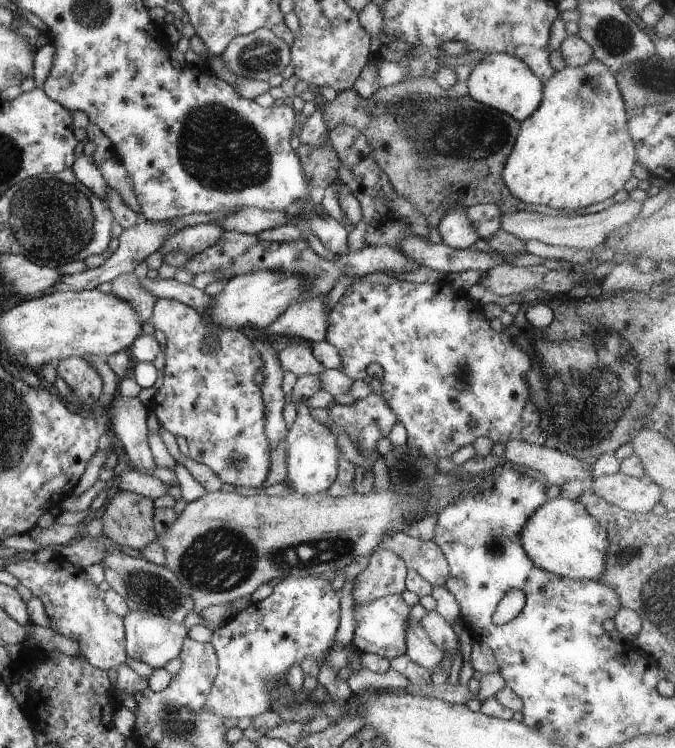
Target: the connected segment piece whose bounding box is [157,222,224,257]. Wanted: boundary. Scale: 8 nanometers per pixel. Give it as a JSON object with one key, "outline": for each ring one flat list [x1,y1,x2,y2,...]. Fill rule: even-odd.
{"outline":[[217,222,188,226,168,236,157,254,166,257,173,251,183,251,188,255,196,255,216,243,223,232]]}

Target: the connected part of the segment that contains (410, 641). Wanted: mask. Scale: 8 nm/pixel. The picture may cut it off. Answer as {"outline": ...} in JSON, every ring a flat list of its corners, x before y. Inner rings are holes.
{"outline":[[412,618,406,641,407,656,412,662,426,668,430,673,442,666,444,652,430,641,419,622,414,622]]}

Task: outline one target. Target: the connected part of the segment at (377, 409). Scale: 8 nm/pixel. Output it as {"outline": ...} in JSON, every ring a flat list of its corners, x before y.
{"outline":[[375,393,356,400,352,406,332,402,326,409,330,420,346,431,350,441,364,455,377,452,378,442,387,438,397,424,388,404]]}

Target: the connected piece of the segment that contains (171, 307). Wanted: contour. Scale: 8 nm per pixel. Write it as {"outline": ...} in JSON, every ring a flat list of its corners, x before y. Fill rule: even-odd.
{"outline":[[158,299,153,307,152,317,149,319,150,323,154,325,153,329,159,333,162,342,162,350,166,354,166,366,162,371,164,377,164,384,157,390,156,395,152,398,152,408,154,414,158,417,158,423,164,427,168,432,172,433,175,437,182,437,188,443,190,448,190,458,208,468,212,469,216,476,223,484,230,484,230,486,242,488,258,488,264,486,263,483,267,480,269,470,271,468,270,454,266,436,265,436,265,417,264,417,264,404,261,394,260,383,256,381,256,376,262,373,264,362,261,355,255,350,253,342,249,340,242,331,228,331,212,327,206,323,201,314,191,307,185,306,183,303,171,299],[210,340,214,345,208,345,209,351,205,351,205,343]]}

